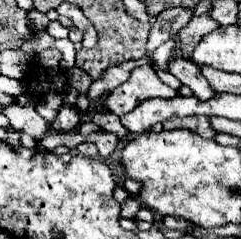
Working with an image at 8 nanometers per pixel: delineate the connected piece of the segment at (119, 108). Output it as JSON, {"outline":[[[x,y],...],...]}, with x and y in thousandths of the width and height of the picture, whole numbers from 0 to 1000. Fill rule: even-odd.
{"outline":[[[568,280],[544,297],[535,331],[477,372],[452,381],[436,406],[436,448],[477,481],[519,481],[568,448],[593,414],[627,406],[726,406],[734,381],[685,356],[627,280]]]}

